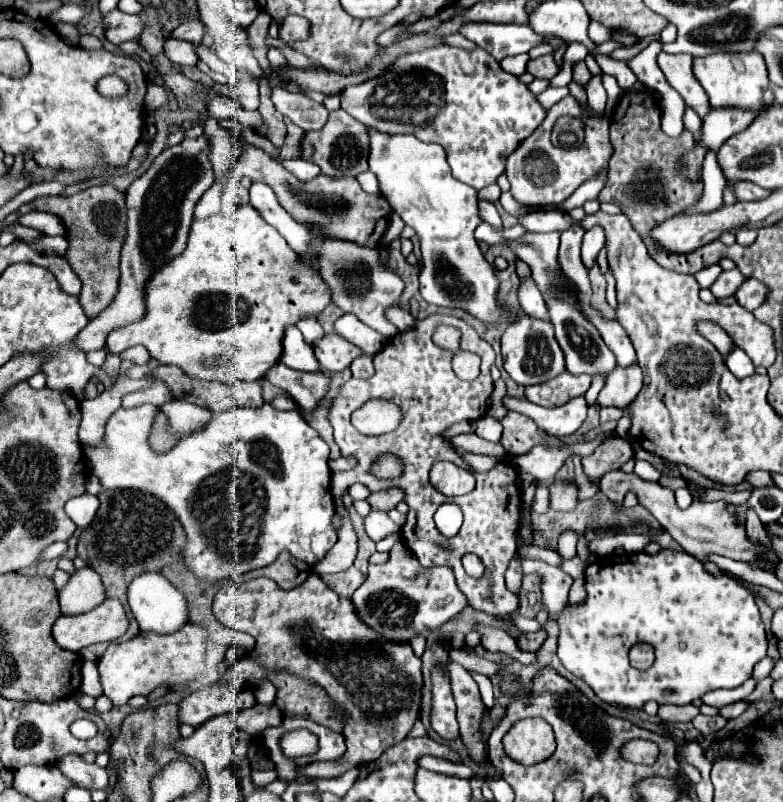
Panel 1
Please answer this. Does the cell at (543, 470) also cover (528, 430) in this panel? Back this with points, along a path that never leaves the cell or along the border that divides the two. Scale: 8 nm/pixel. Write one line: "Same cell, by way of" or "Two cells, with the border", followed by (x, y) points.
Two cells, with the border (512, 457), (523, 456), (523, 454), (527, 454), (535, 446), (564, 448), (566, 445)

